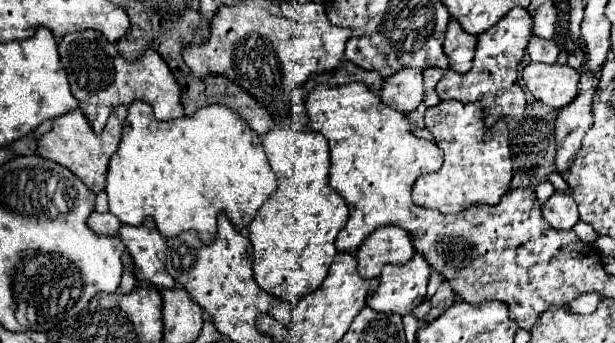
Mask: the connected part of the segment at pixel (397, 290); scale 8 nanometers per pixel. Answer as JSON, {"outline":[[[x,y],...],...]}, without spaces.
{"outline":[[[421,254],[403,266],[385,266],[379,288],[369,296],[367,306],[385,314],[409,314],[425,300],[431,268]]]}

